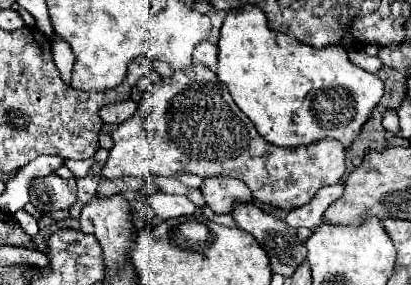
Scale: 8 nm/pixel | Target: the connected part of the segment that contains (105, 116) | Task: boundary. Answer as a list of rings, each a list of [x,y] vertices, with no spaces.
[[[125,99],[123,103],[109,103],[103,109],[99,109],[99,117],[105,123],[123,123],[135,113],[135,109],[137,105],[133,103],[133,99]]]

